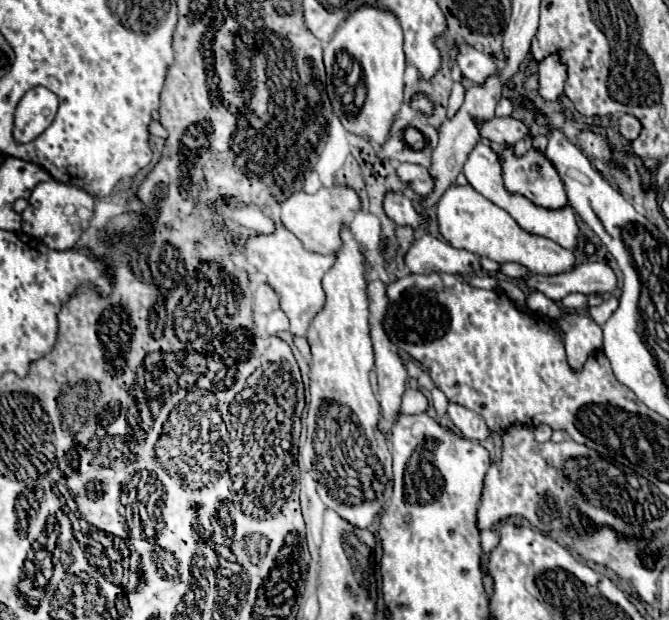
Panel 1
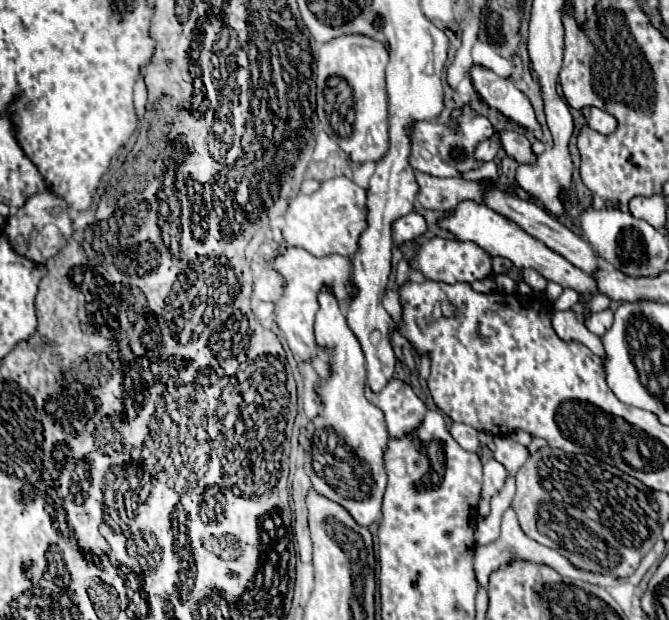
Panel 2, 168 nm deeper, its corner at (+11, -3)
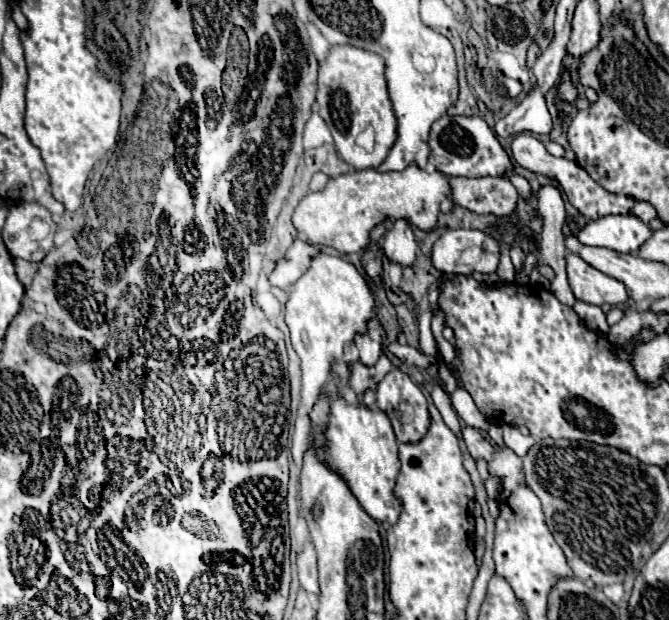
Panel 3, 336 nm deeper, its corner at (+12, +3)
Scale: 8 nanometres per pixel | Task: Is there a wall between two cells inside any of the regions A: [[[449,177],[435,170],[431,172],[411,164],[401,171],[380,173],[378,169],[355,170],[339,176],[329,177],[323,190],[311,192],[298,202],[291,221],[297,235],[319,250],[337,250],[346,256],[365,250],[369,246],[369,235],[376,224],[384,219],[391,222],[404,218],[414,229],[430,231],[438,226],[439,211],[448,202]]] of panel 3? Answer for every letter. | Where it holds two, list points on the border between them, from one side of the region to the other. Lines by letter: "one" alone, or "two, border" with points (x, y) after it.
A: one

